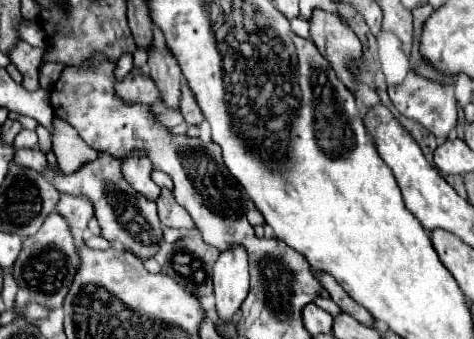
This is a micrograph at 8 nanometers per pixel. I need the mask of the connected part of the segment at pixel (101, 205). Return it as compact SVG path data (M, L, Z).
M101 152L97 160L83 164L77 172L65 174L59 170L59 166L47 166L43 172L45 178L59 190L59 192L69 192L69 194L85 194L91 198L95 216L99 220L103 238L109 242L119 242L125 250L131 250L135 256L149 258L155 256L159 250L161 242L161 222L157 218L157 208L155 202L149 202L143 198L143 194L135 192L133 186L125 180L121 172L121 160Z

